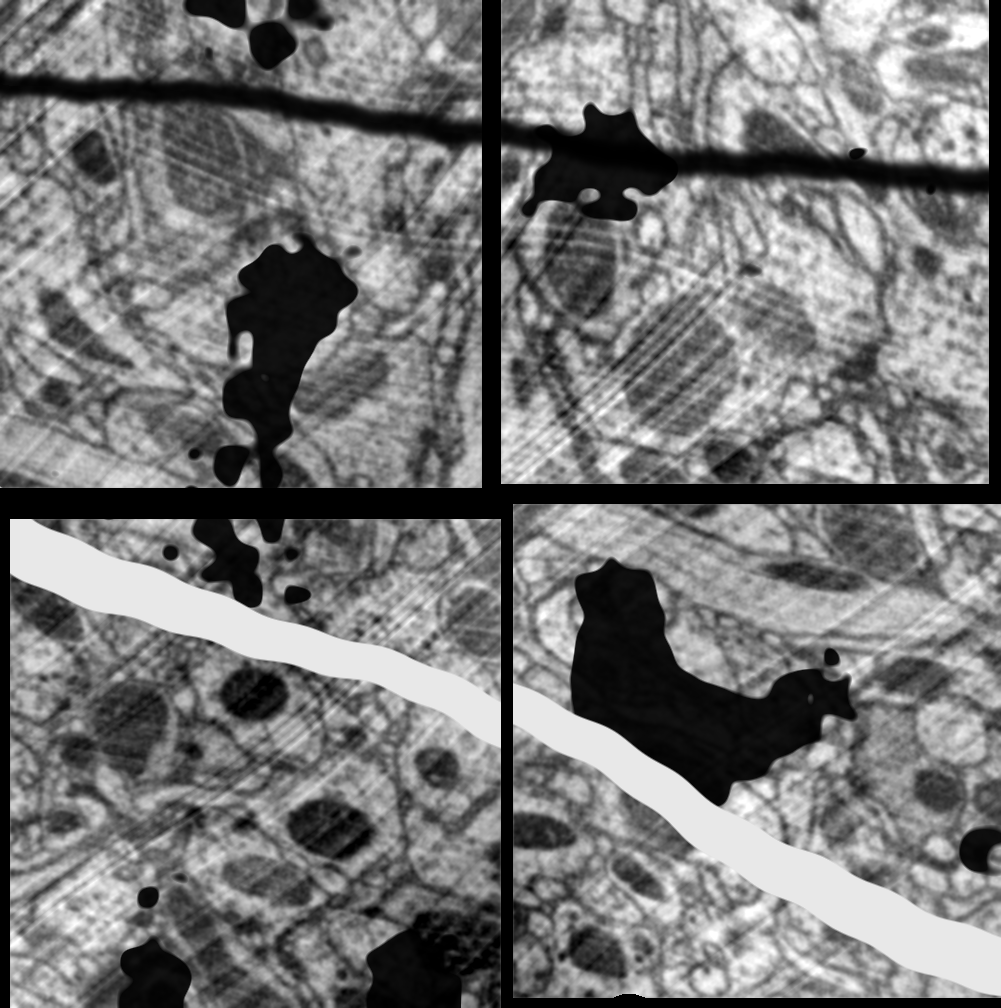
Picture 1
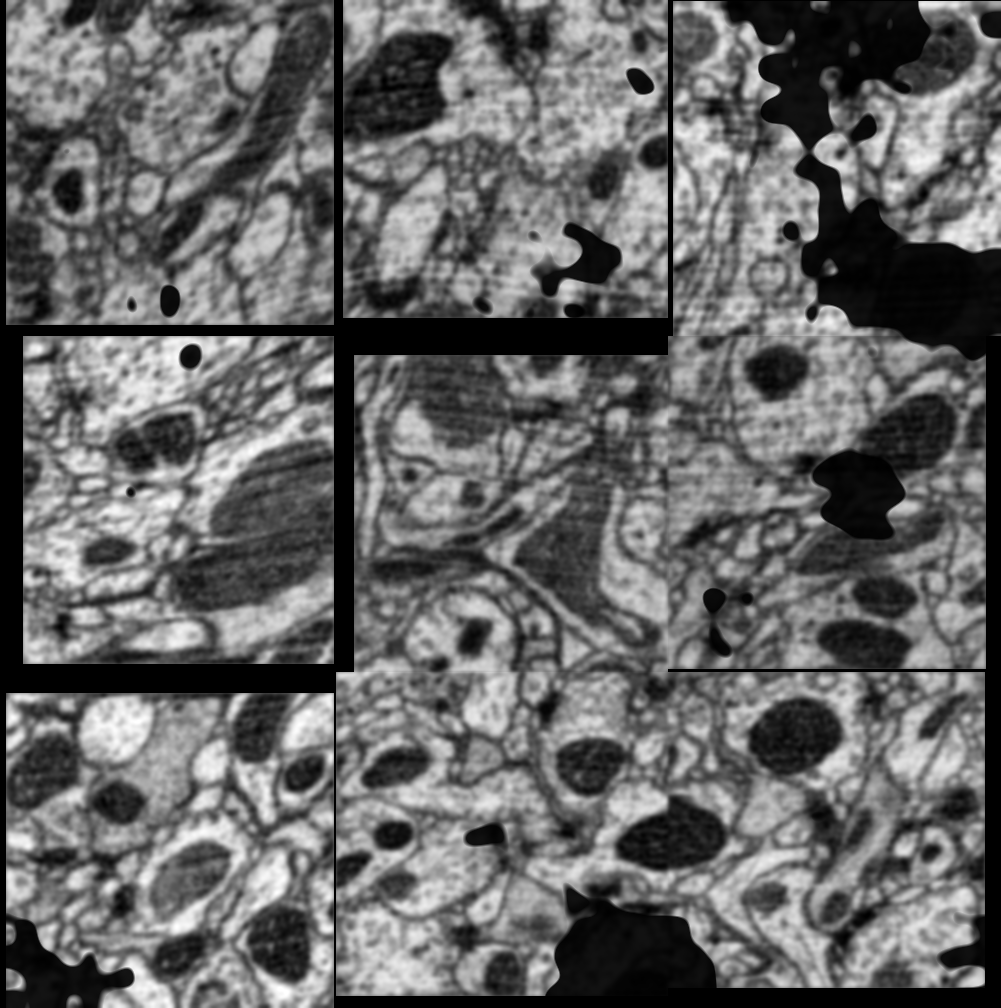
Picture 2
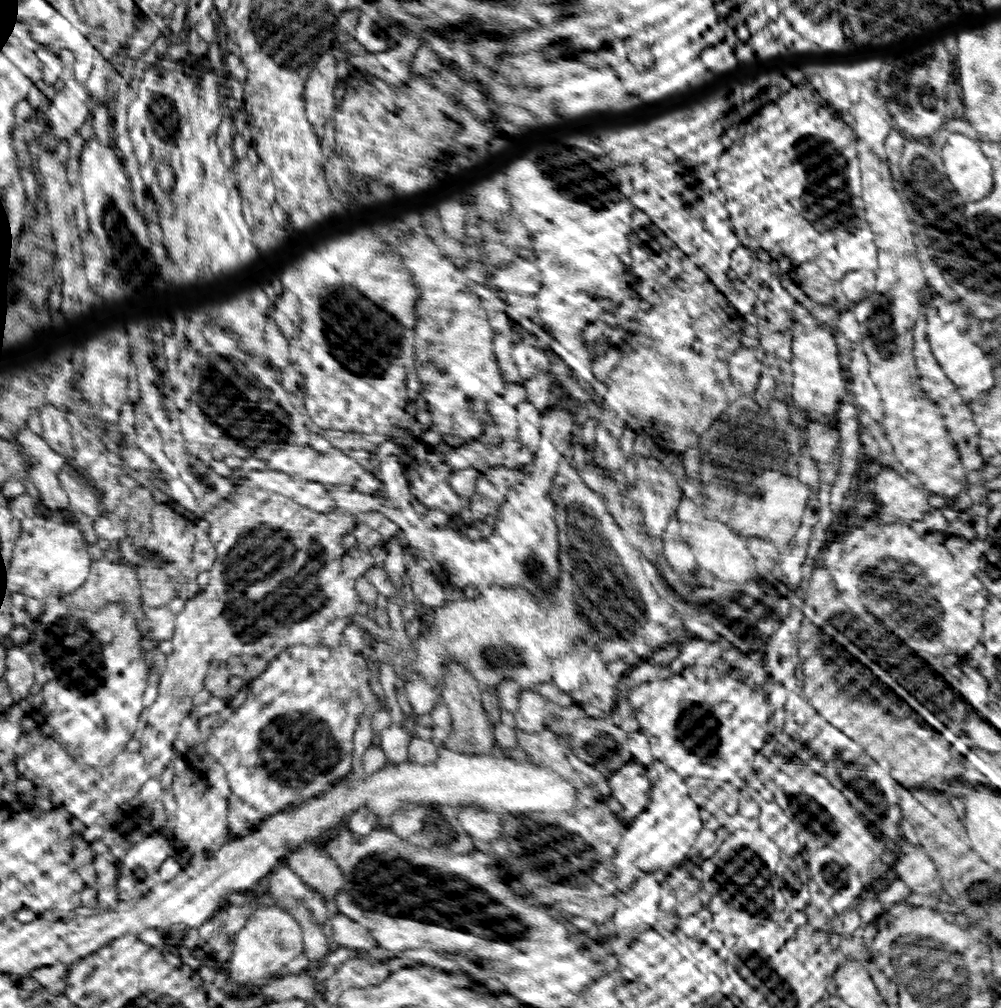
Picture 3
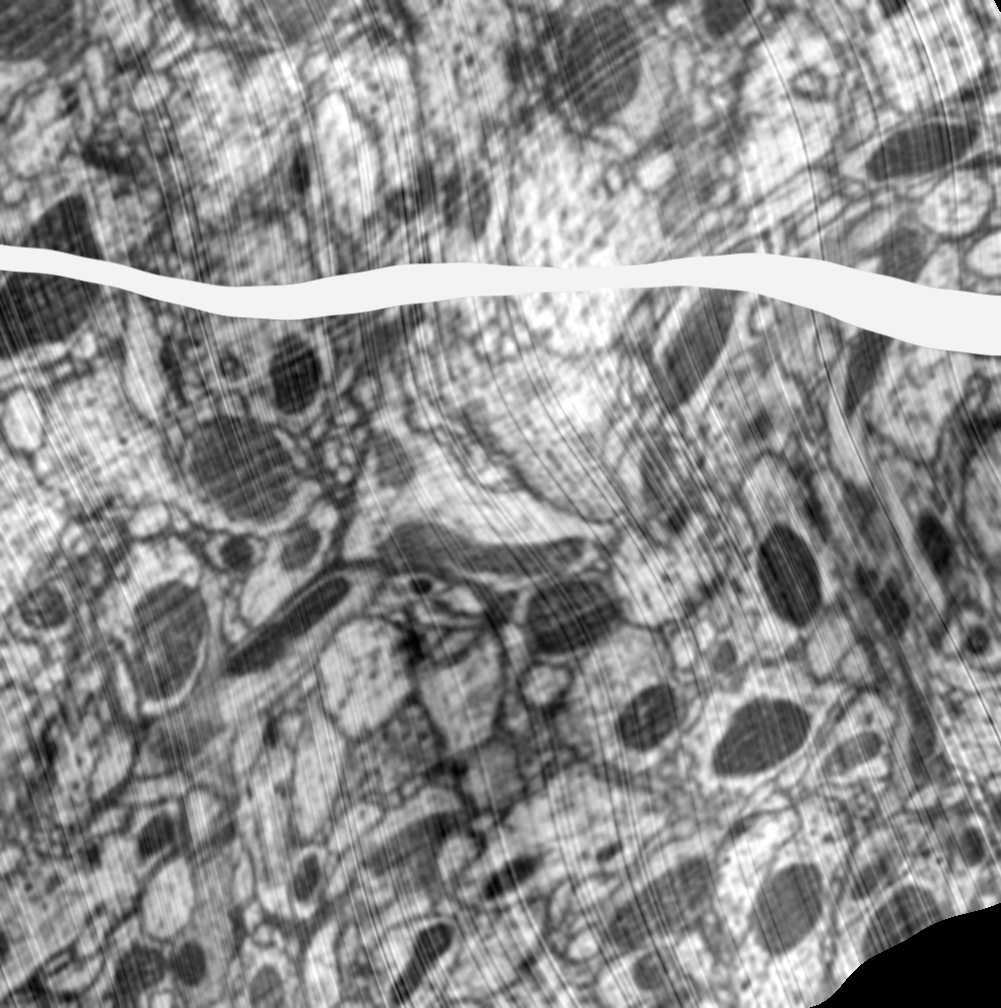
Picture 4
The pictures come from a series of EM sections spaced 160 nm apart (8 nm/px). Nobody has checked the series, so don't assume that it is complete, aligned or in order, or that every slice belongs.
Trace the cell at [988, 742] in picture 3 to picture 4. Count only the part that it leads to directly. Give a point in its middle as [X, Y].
[101, 822]

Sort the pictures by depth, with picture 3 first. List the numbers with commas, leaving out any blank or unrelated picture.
3, 2, 4, 1

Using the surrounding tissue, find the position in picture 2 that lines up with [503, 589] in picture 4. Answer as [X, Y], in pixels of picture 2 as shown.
[581, 635]

